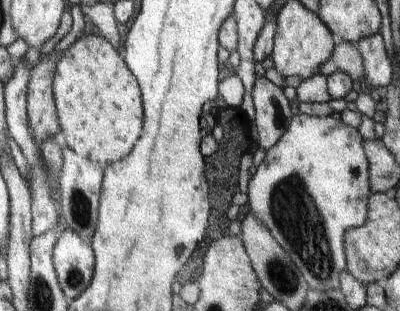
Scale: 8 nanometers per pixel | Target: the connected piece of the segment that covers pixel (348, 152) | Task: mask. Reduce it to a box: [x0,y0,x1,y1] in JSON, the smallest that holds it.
[247,115,369,293]

